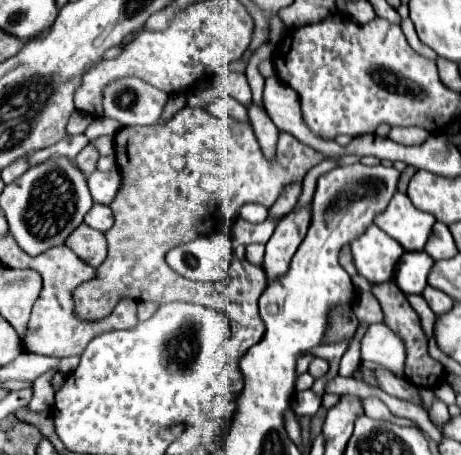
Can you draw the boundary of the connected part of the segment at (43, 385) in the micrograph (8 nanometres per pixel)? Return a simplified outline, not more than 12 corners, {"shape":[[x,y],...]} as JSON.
{"shape":[[55,370],[33,382],[29,410],[51,410],[55,392],[49,384]]}

